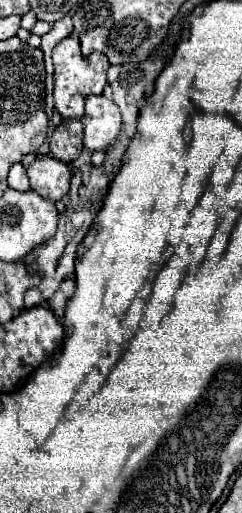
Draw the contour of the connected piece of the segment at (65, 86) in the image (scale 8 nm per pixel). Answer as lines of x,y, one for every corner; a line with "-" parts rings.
70,35
62,39
54,51
54,107
62,115
62,119
80,119
84,115
84,101
90,95
102,95
102,89
106,85
106,71
110,67
104,53
96,51
90,57
82,57
80,43
76,35

